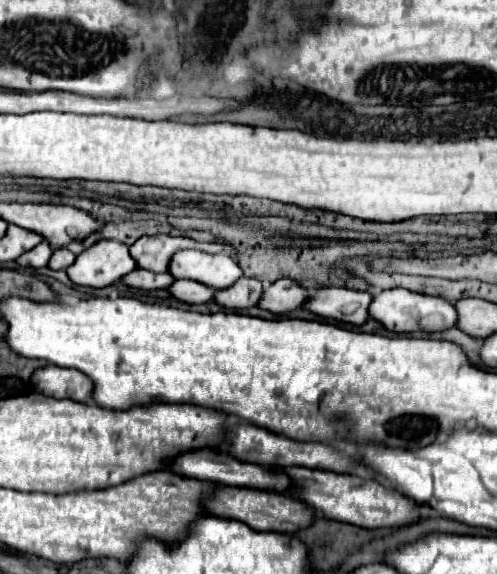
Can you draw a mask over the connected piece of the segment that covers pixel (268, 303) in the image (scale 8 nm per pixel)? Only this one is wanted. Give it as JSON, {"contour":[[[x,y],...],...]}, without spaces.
{"contour":[[[277,279],[275,283],[267,285],[267,289],[261,295],[261,303],[257,307],[267,309],[271,313],[287,313],[297,307],[301,307],[309,297],[309,291],[303,289],[293,279]]]}

